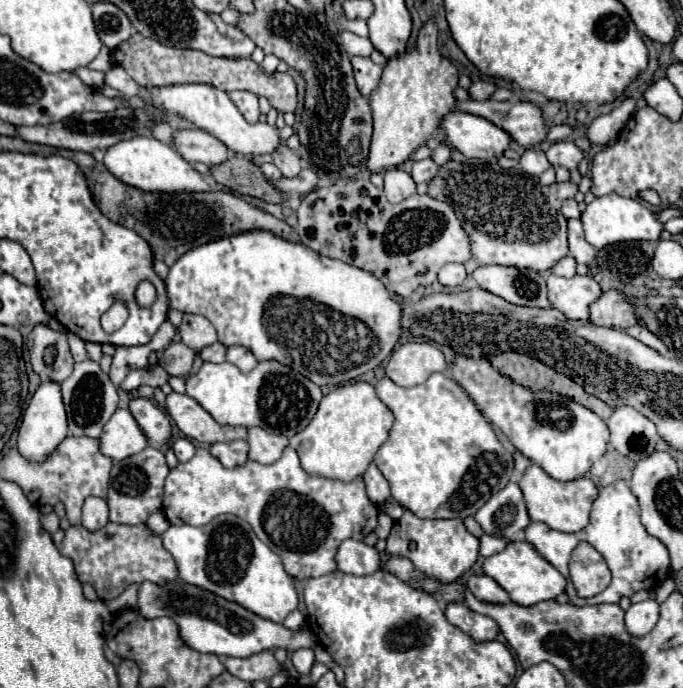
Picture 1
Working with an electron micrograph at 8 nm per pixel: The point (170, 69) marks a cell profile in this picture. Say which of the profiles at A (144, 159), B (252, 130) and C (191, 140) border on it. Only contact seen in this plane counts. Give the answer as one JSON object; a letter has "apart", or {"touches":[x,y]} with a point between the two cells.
{"A":"apart","B":{"touches":[187,83]},"C":"apart"}

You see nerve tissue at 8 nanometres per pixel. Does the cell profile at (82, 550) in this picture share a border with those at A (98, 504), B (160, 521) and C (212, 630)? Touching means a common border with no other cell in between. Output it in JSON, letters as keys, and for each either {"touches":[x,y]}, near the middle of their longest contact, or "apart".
{"A":{"touches":[92,531]},"B":{"touches":[150,531]},"C":{"touches":[157,583]}}

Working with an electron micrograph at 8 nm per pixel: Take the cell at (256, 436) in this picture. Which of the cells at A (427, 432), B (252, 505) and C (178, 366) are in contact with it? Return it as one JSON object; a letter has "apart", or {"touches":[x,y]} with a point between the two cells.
{"A":"apart","B":{"touches":[268,463]},"C":"apart"}

